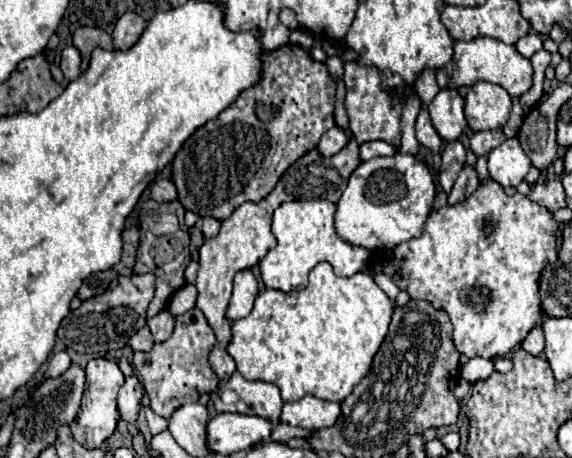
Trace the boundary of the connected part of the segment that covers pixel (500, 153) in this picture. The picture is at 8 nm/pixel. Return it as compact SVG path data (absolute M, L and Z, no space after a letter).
M506 139L502 145L490 151L488 171L502 187L518 187L530 171L530 159L522 151L518 139Z

